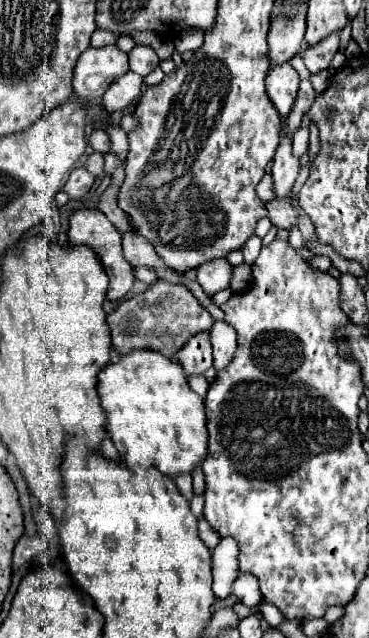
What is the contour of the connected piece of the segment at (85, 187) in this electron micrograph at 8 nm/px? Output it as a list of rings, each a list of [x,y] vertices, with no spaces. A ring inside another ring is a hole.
[[[80,166],[80,168],[74,168],[72,170],[68,182],[64,184],[64,190],[66,190],[66,194],[70,198],[78,200],[78,198],[84,198],[90,192],[90,188],[94,186],[94,180],[96,178],[84,166]]]

